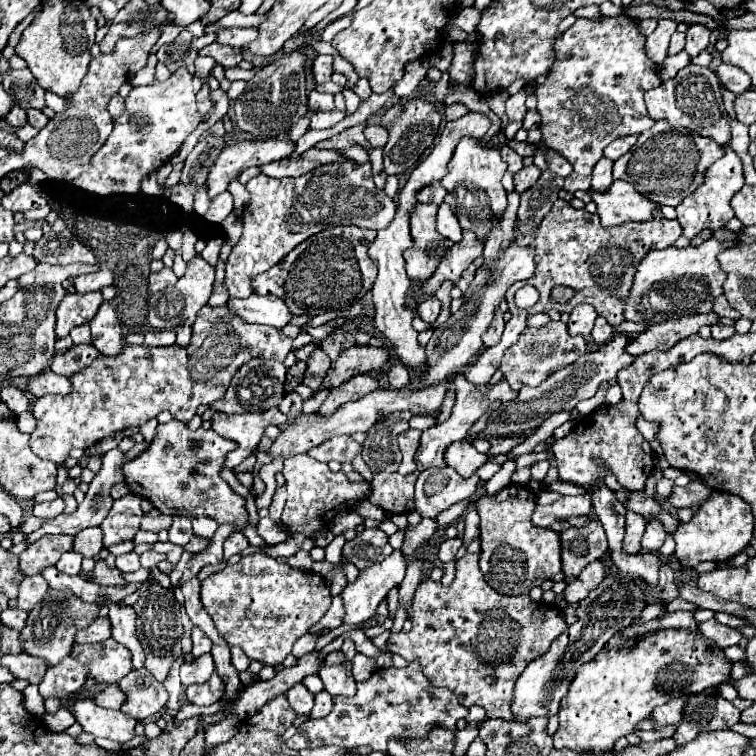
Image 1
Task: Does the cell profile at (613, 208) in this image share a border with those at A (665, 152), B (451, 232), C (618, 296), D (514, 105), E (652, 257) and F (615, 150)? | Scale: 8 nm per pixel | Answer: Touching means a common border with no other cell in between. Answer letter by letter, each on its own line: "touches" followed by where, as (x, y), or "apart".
A: touches (638, 191)
B: apart
C: touches (624, 222)
D: apart
E: apart
F: apart

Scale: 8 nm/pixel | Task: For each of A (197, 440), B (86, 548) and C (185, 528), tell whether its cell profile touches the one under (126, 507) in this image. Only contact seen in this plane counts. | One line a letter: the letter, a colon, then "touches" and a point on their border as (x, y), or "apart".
A: touches (135, 493)
B: touches (102, 536)
C: apart

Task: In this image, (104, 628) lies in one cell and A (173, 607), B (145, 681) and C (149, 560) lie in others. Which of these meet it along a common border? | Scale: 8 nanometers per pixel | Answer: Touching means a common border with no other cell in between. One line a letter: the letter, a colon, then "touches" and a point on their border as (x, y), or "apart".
A: apart
B: apart
C: apart

